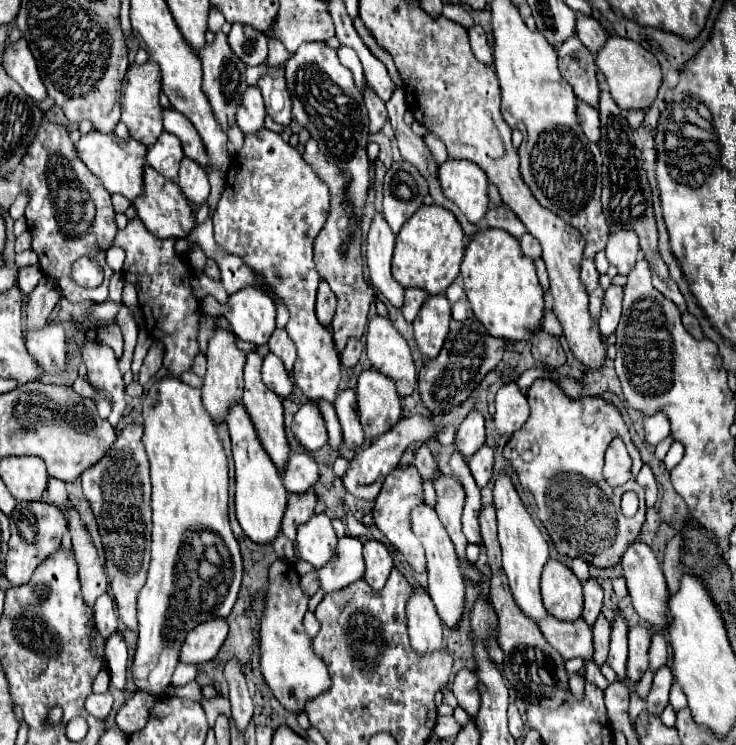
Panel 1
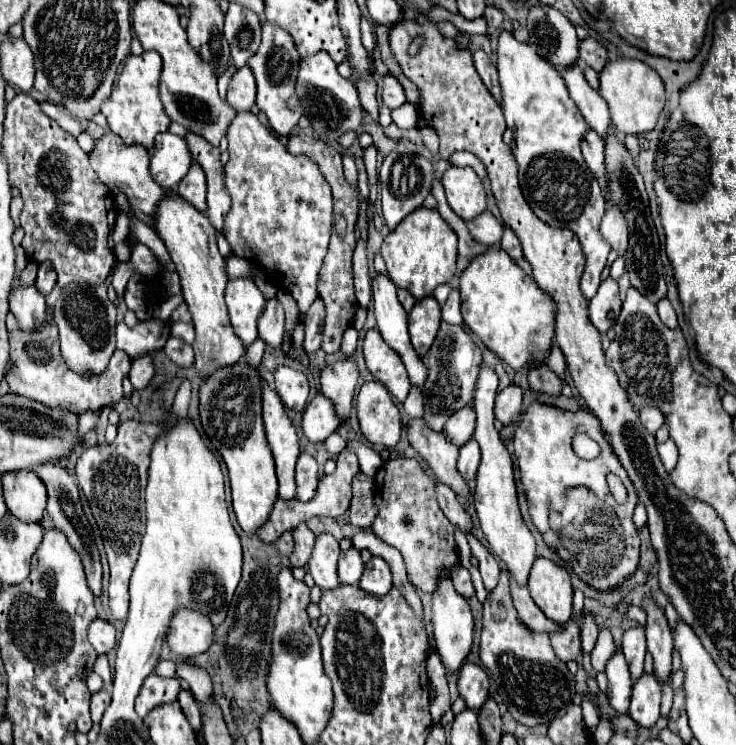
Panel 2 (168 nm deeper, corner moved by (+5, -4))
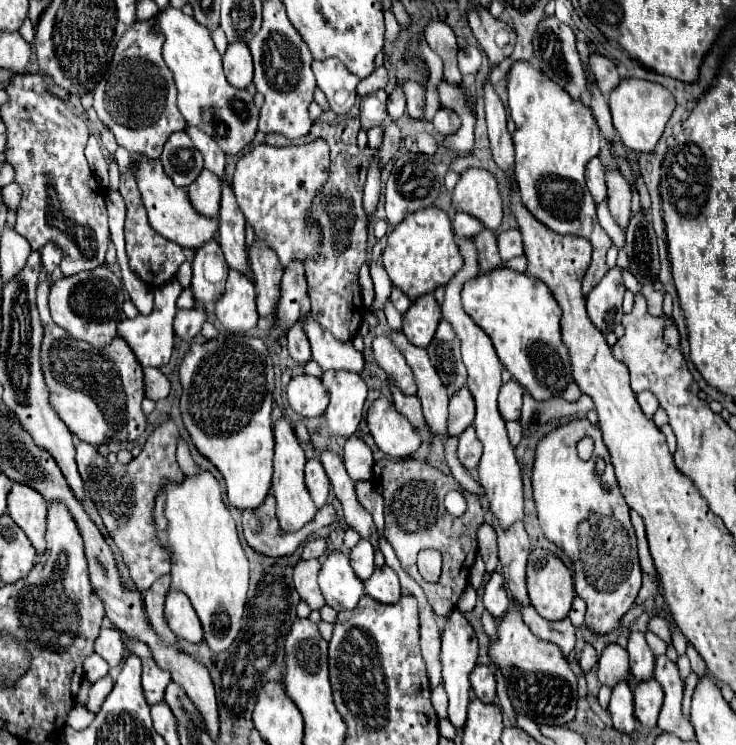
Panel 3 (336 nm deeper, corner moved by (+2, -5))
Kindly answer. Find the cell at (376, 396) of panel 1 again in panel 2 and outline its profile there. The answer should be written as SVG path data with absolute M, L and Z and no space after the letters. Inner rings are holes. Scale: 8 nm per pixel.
M379 380L365 382L357 396L357 418L363 436L375 444L393 448L401 436L401 414Z

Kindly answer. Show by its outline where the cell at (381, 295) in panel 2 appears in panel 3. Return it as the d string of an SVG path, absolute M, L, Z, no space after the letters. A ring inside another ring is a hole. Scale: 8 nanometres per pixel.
M402 331L398 333L390 333L390 339L398 345L398 349L404 353L408 365L414 371L416 383L418 383L418 399L422 403L422 411L424 411L424 421L430 427L430 431L444 439L448 437L448 393L446 387L442 383L442 379L438 377L434 365L428 359L426 349L412 345Z

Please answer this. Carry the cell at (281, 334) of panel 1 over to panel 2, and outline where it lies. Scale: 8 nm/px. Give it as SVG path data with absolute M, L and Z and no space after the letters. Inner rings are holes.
M269 300L265 306L265 312L261 316L259 324L259 338L275 348L283 350L283 336L285 336L285 316L283 316L283 306L277 300Z

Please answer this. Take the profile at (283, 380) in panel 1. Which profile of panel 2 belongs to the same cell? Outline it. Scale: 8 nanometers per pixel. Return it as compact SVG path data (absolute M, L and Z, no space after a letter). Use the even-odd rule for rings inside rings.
M279 366L273 372L275 390L281 396L283 404L293 410L303 410L309 396L309 382L307 376L291 366Z

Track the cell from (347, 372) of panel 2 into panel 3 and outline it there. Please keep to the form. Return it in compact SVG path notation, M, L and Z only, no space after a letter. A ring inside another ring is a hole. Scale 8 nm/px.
M310 313L300 315L300 321L312 347L312 359L324 371L326 369L348 369L354 373L364 371L364 357L360 351L354 349L352 341L334 339L332 333L320 327L320 323Z

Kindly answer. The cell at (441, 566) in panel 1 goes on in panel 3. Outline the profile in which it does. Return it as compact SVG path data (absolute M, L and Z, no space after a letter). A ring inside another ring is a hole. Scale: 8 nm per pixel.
M456 609L450 613L446 621L446 629L442 633L442 679L444 679L444 689L448 693L450 705L448 705L448 719L456 729L462 729L466 723L466 707L470 703L470 673L476 667L478 659L478 641L474 635L472 625L464 619L464 615Z

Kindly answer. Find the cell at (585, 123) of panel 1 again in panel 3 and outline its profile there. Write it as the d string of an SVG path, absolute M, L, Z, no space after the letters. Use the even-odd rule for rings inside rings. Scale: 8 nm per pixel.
M592 159L586 167L586 185L590 189L590 195L594 197L596 205L606 201L608 191L606 191L606 181L604 181L604 167L600 159Z

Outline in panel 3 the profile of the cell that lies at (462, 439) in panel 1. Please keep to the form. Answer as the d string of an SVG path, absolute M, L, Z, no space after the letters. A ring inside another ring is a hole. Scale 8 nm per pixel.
M468 387L458 389L452 397L450 397L450 405L448 405L450 417L448 417L448 431L452 435L460 435L464 427L468 427L474 421L474 397L470 393Z

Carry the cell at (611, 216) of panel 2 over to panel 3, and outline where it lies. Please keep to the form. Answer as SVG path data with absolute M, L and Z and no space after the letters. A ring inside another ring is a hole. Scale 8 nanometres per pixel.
M606 169L606 183L608 183L608 209L616 223L626 229L630 221L630 199L632 199L632 189L628 181L614 169Z

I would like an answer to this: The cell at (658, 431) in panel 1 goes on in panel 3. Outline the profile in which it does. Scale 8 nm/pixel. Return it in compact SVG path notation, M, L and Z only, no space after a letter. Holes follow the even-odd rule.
M640 391L636 397L638 397L638 403L640 403L640 407L642 407L644 415L652 419L654 411L658 409L658 401L656 401L656 397L654 397L650 391Z

